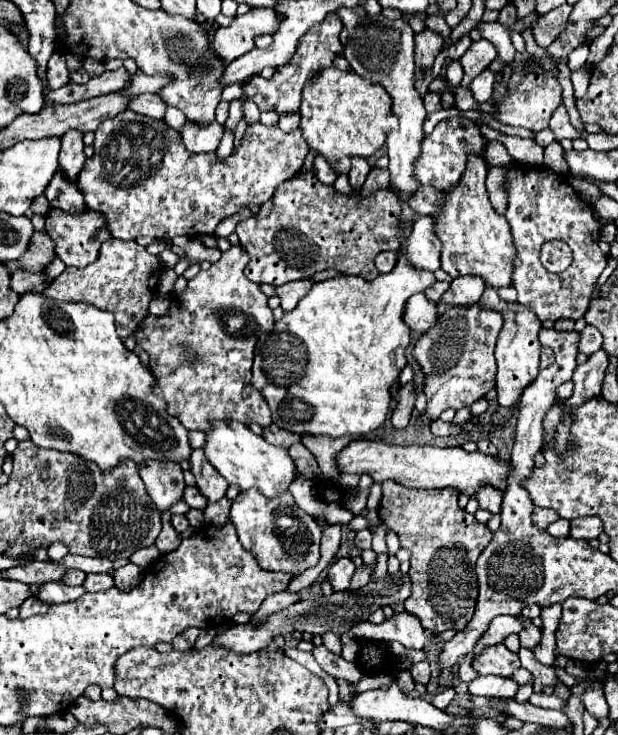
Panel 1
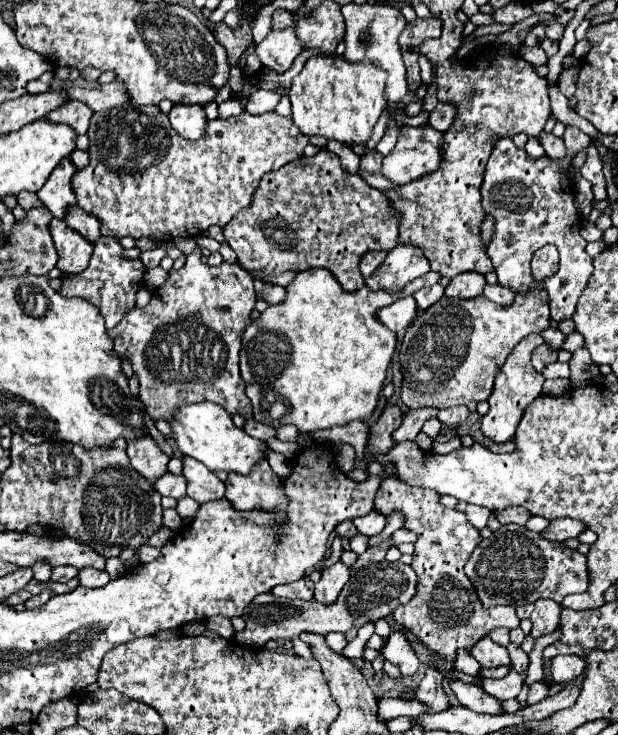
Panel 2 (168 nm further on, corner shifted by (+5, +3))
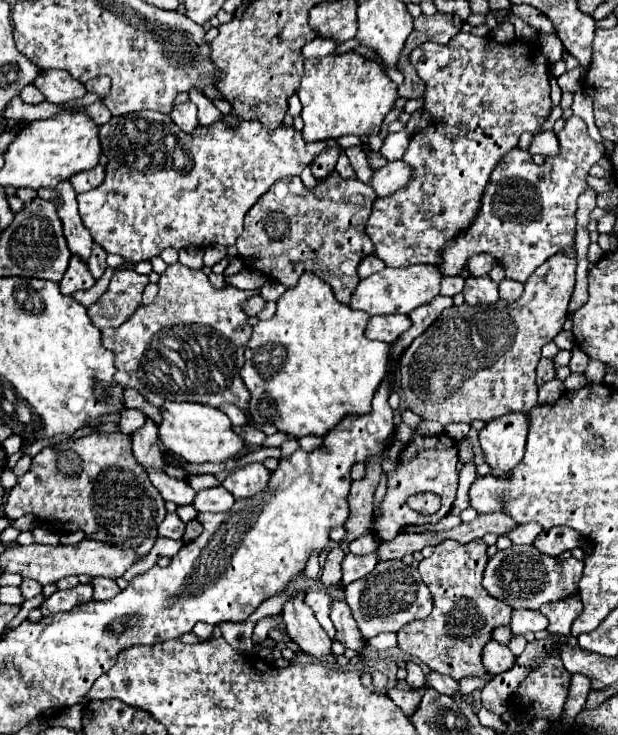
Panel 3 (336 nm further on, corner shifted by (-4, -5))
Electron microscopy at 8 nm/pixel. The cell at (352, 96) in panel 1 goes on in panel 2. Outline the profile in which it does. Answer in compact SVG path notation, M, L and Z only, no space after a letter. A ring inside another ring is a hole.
M311 56L301 74L293 78L289 100L293 104L293 122L305 136L325 136L347 146L367 144L373 126L387 108L383 94L385 72L375 64L351 64L341 56Z

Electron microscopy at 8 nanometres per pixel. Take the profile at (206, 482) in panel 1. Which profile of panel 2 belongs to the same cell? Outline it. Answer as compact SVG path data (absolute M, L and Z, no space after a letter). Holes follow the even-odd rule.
M183 456L183 476L187 478L187 496L199 504L219 500L225 494L225 484L191 456Z

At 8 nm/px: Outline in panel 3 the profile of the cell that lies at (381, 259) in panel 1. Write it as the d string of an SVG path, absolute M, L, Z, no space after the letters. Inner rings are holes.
M370 254L370 256L366 256L366 258L362 260L362 264L358 266L358 276L360 276L360 278L366 278L366 276L372 276L372 274L384 270L384 268L386 268L386 264L384 264L378 256Z

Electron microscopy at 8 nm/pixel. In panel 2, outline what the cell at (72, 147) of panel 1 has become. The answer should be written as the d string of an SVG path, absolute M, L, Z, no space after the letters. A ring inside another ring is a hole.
M65 158L49 176L49 180L43 184L43 188L37 192L41 202L49 208L49 212L55 218L63 218L65 208L69 204L75 204L73 188L71 188L71 176L77 172L77 166L71 162L71 158Z

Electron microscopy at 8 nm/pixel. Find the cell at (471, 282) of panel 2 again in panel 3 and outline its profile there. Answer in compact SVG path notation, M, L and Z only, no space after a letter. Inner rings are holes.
M490 276L466 278L466 286L462 290L466 304L492 304L498 300L498 284Z

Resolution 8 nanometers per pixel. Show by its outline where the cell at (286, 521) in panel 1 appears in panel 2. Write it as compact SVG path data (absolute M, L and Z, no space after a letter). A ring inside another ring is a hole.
M267 460L257 464L257 468L253 468L249 476L229 474L229 480L225 482L225 486L227 486L225 498L239 512L275 510L277 522L285 522L289 498L285 496L283 482L269 468Z

